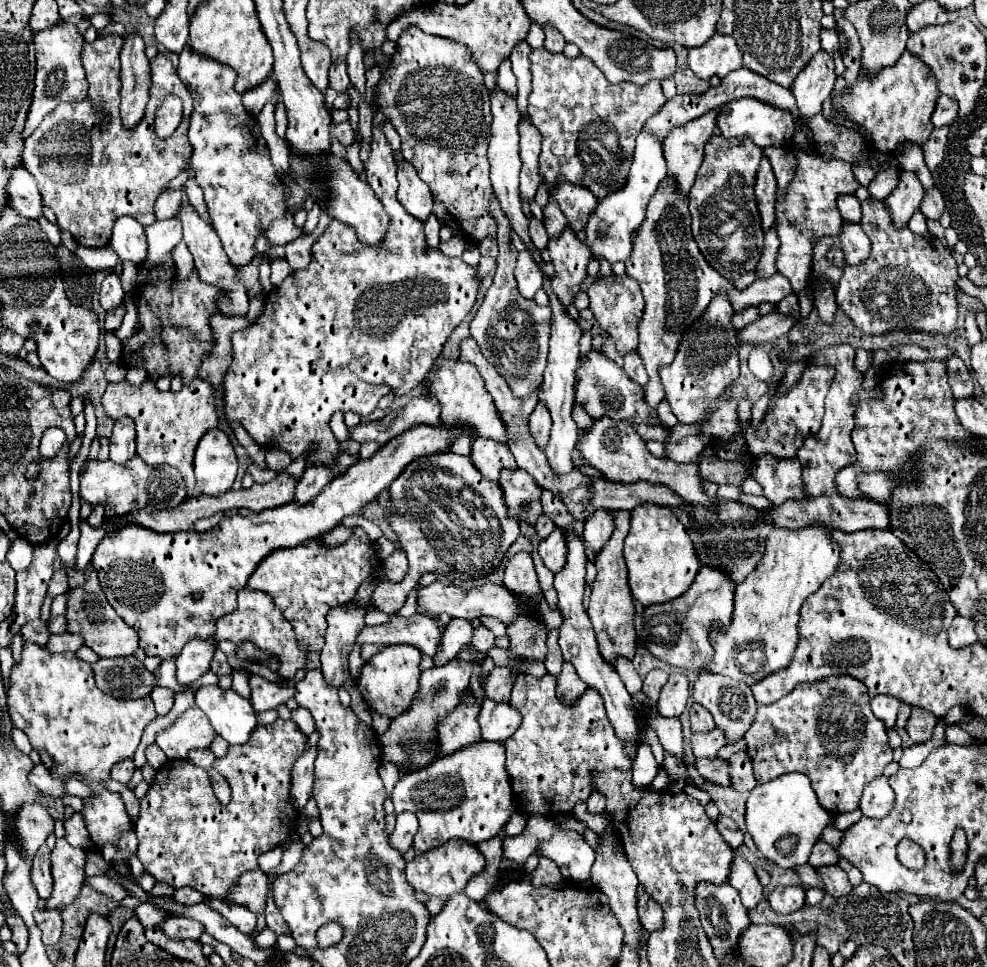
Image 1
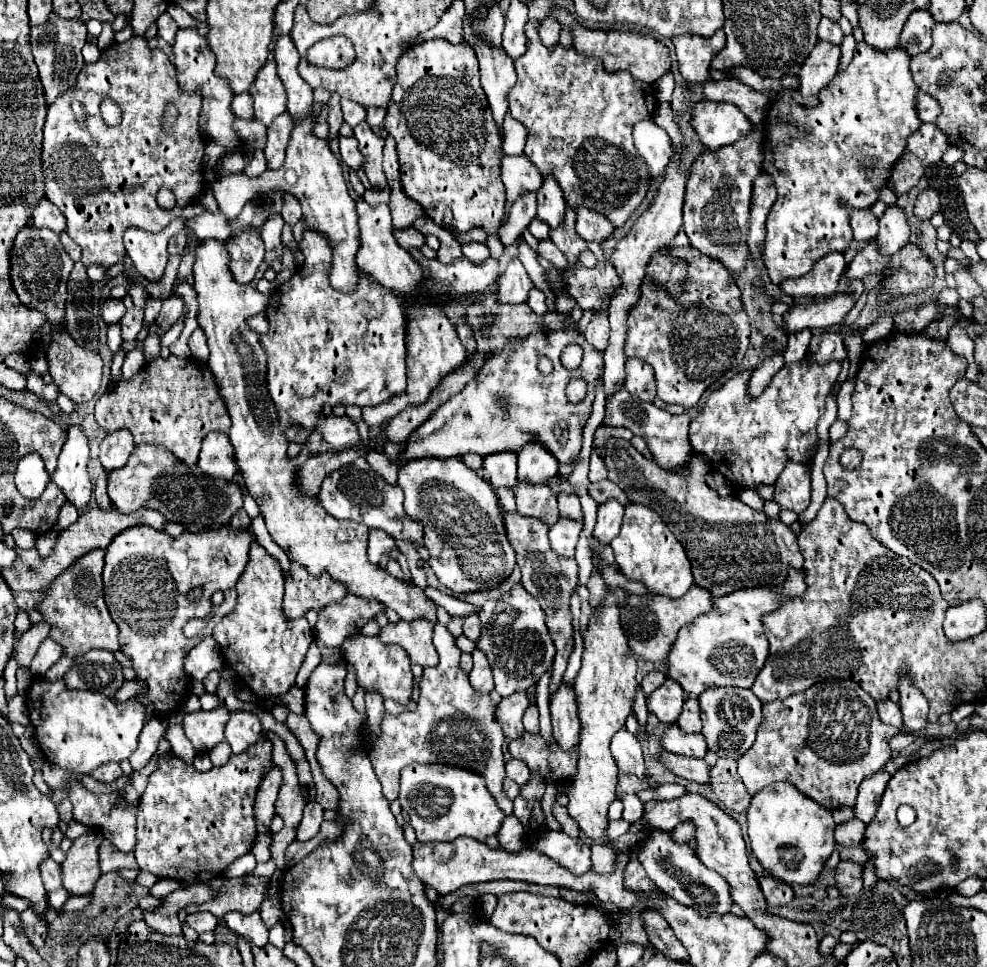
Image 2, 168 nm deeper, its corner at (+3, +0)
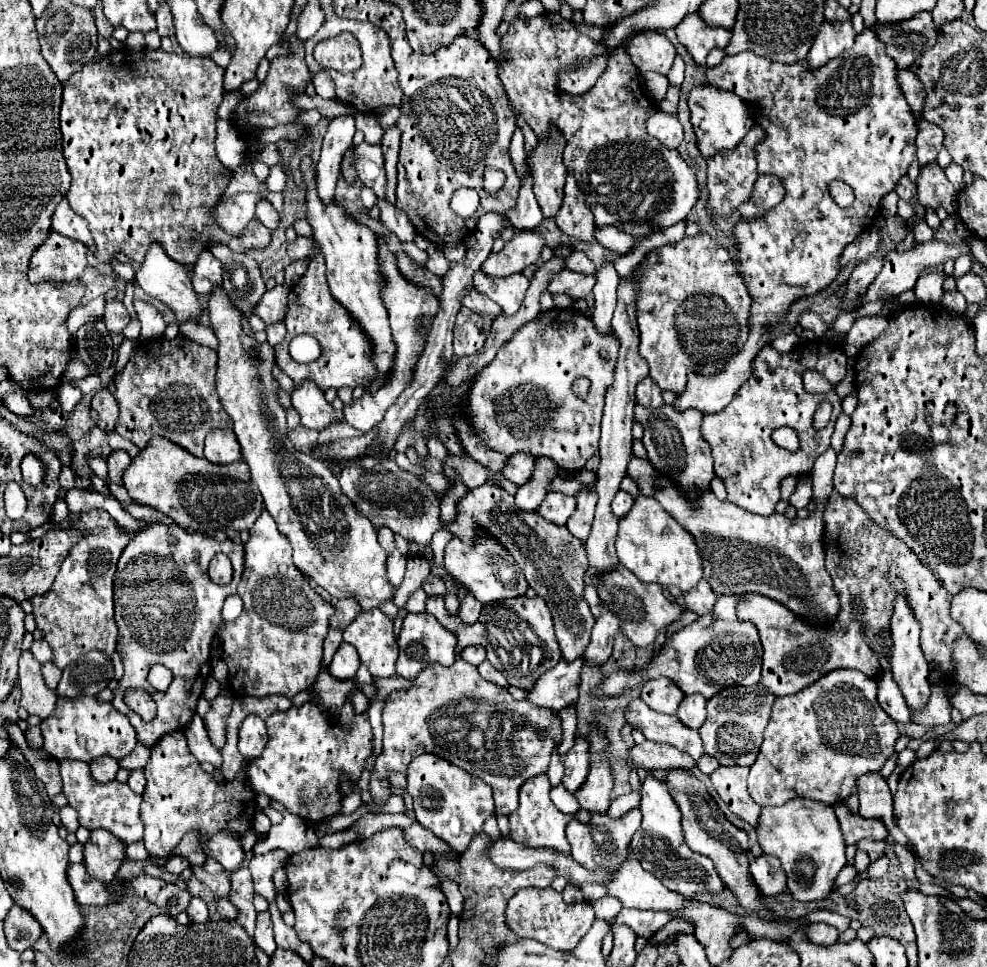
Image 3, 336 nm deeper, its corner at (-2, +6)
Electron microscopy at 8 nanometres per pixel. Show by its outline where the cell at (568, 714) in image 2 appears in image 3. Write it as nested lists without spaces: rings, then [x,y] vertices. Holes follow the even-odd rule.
[[[575,733],[573,747],[563,755],[563,765],[565,765],[563,785],[571,793],[575,793],[583,785],[583,781],[587,777],[587,765],[589,765],[587,749],[589,749],[589,743],[585,741],[585,737],[581,737],[579,733]]]

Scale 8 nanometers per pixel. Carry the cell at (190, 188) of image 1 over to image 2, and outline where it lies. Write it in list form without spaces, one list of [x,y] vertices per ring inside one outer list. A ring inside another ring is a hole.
[[[246,229],[238,239],[224,243],[230,253],[230,273],[236,283],[250,283],[264,261],[264,241],[256,229]]]

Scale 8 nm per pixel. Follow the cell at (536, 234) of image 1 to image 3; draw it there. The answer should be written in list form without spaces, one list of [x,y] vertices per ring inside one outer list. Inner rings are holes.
[[[573,251],[573,253],[567,255],[563,261],[565,261],[565,267],[571,269],[571,271],[581,271],[581,273],[591,273],[591,271],[595,271],[593,263],[591,263],[591,261],[587,259],[587,255],[581,253],[581,251]]]

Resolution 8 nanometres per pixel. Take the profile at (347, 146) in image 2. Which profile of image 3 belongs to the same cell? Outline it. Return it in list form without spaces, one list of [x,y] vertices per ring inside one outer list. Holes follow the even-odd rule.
[[[361,143],[355,145],[355,169],[359,179],[371,187],[381,199],[385,199],[385,167],[383,167],[383,153],[379,145],[369,145],[369,143]]]

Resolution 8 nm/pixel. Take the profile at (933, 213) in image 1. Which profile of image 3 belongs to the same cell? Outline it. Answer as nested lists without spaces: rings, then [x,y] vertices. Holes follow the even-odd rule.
[[[929,163],[921,169],[921,175],[917,179],[917,197],[921,205],[927,209],[945,207],[947,213],[951,215],[957,213],[957,207],[955,207],[957,189],[945,177],[943,169],[937,163]]]

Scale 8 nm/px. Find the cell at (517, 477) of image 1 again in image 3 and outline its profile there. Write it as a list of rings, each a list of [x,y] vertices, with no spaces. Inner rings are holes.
[[[549,491],[543,503],[539,505],[537,513],[551,523],[565,525],[567,519],[573,515],[573,511],[575,511],[575,497],[563,495],[559,491]]]

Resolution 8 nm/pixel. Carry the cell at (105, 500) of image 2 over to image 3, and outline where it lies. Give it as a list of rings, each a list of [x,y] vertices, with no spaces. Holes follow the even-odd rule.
[[[113,451],[109,455],[109,479],[117,485],[121,485],[121,475],[127,469],[127,463],[131,463],[131,457],[127,451]]]

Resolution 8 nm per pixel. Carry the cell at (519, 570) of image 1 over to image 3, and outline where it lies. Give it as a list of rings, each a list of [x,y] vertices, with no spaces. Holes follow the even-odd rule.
[[[521,595],[513,599],[503,599],[497,603],[497,607],[483,605],[481,617],[475,625],[463,625],[459,617],[449,617],[441,597],[429,597],[425,611],[435,615],[435,619],[441,621],[441,625],[449,631],[457,631],[457,651],[461,651],[467,645],[485,647],[487,661],[507,677],[509,685],[515,685],[519,689],[529,691],[535,679],[539,679],[539,675],[555,667],[555,663],[559,663],[561,659],[561,651],[553,633],[553,619],[547,609],[547,603],[541,597]]]

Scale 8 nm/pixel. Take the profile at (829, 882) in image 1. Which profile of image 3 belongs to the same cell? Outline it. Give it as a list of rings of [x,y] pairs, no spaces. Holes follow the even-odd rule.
[[[863,839],[863,841],[859,841],[859,843],[857,843],[857,847],[859,847],[859,849],[863,849],[863,851],[867,851],[867,853],[869,853],[869,859],[871,859],[871,863],[873,863],[873,861],[877,861],[877,859],[879,859],[879,857],[885,853],[887,841]]]

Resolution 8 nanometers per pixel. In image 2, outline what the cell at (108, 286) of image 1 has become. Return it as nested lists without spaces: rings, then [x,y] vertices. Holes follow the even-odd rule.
[[[108,299],[104,301],[102,305],[102,319],[106,325],[112,325],[112,323],[118,323],[126,313],[126,307],[120,299]]]

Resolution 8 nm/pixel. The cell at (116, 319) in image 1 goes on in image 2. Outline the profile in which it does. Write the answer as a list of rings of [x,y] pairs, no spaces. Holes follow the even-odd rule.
[[[134,307],[130,309],[122,321],[120,321],[120,327],[122,327],[122,339],[124,341],[134,341],[138,331],[142,329],[142,317],[144,317],[144,309],[140,307]]]

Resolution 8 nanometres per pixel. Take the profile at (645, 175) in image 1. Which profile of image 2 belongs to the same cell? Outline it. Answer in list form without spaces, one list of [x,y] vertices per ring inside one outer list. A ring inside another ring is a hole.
[[[646,119],[634,125],[634,143],[638,153],[646,159],[652,177],[656,179],[672,157],[672,141],[668,133],[652,123],[652,119]]]

